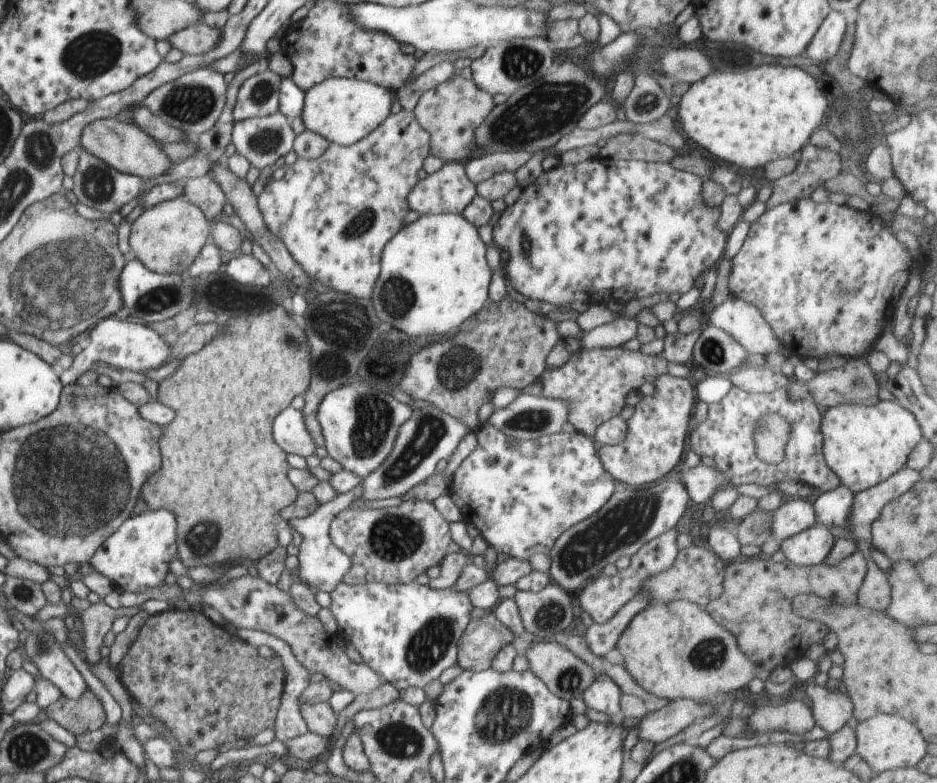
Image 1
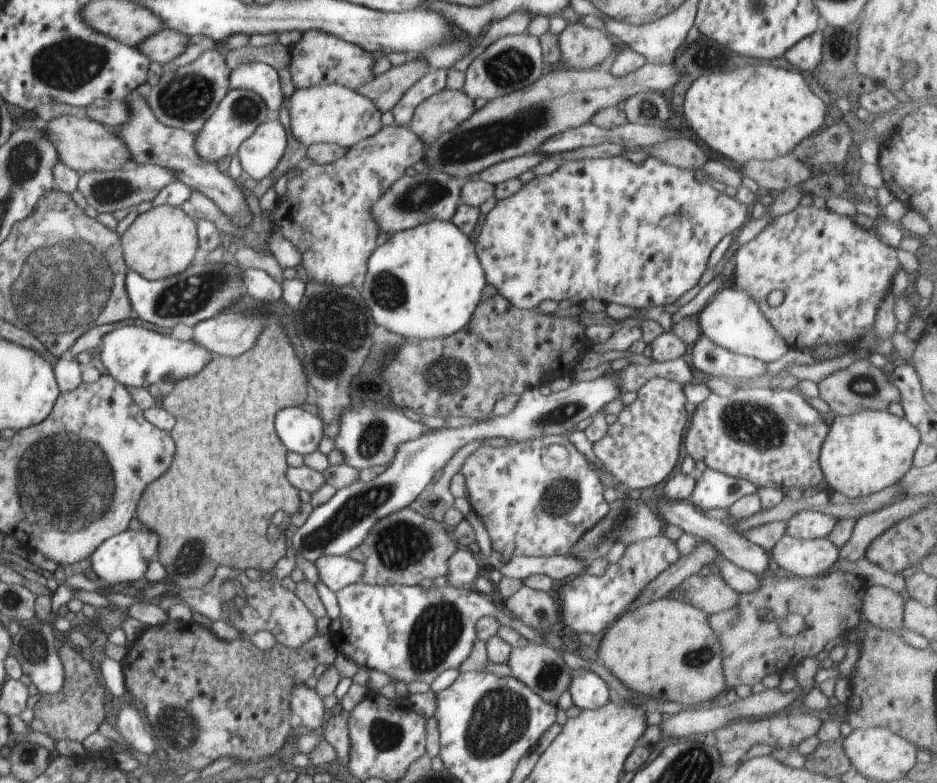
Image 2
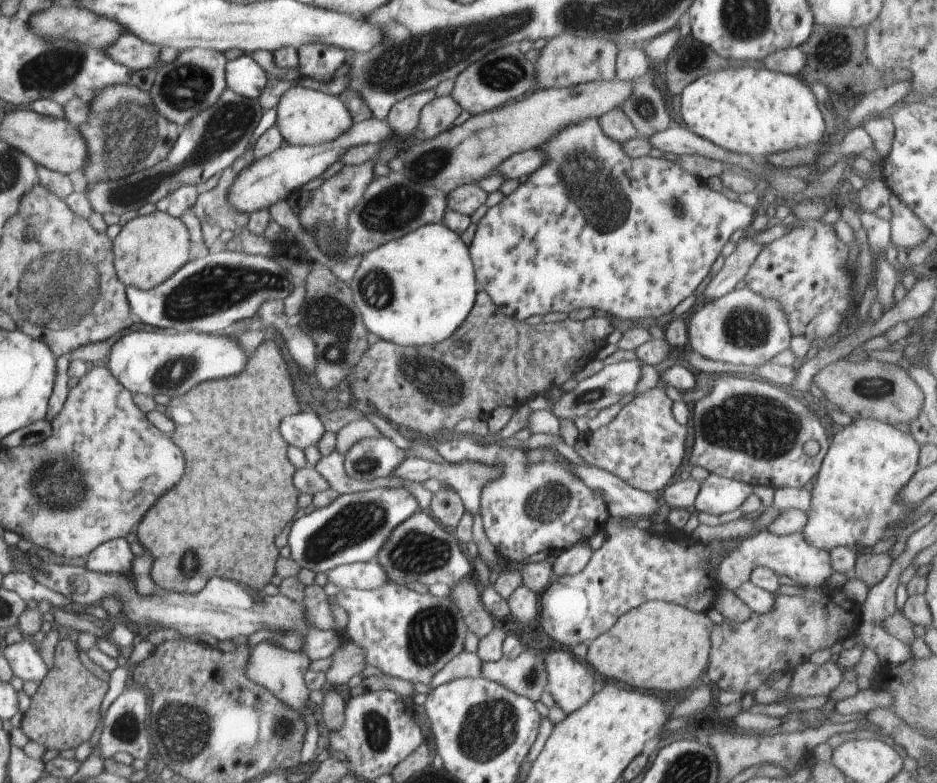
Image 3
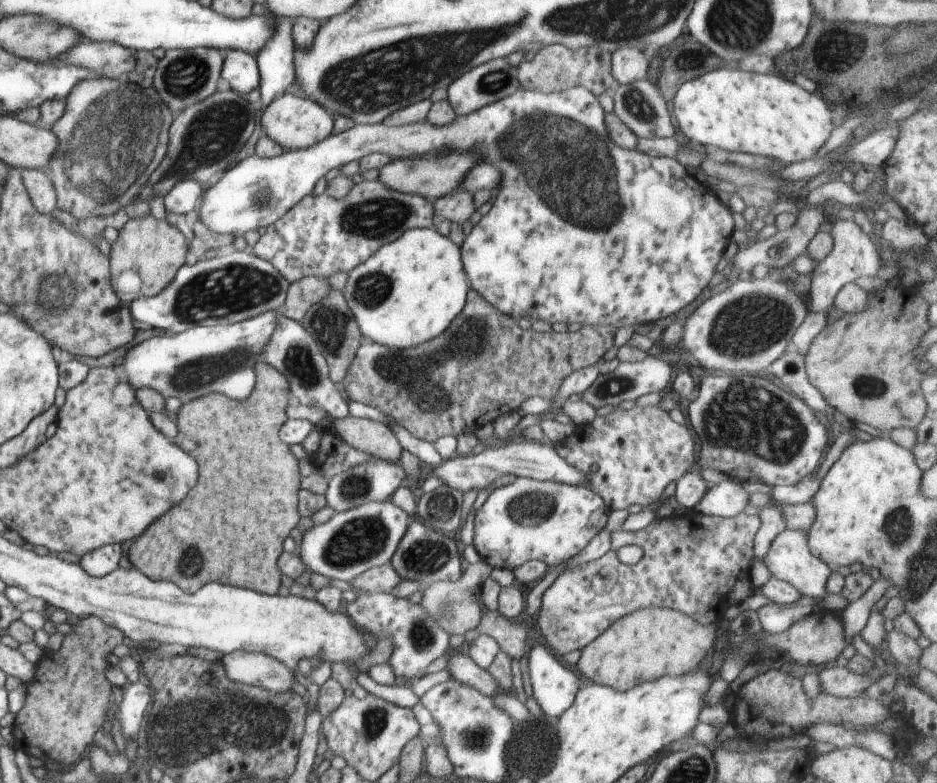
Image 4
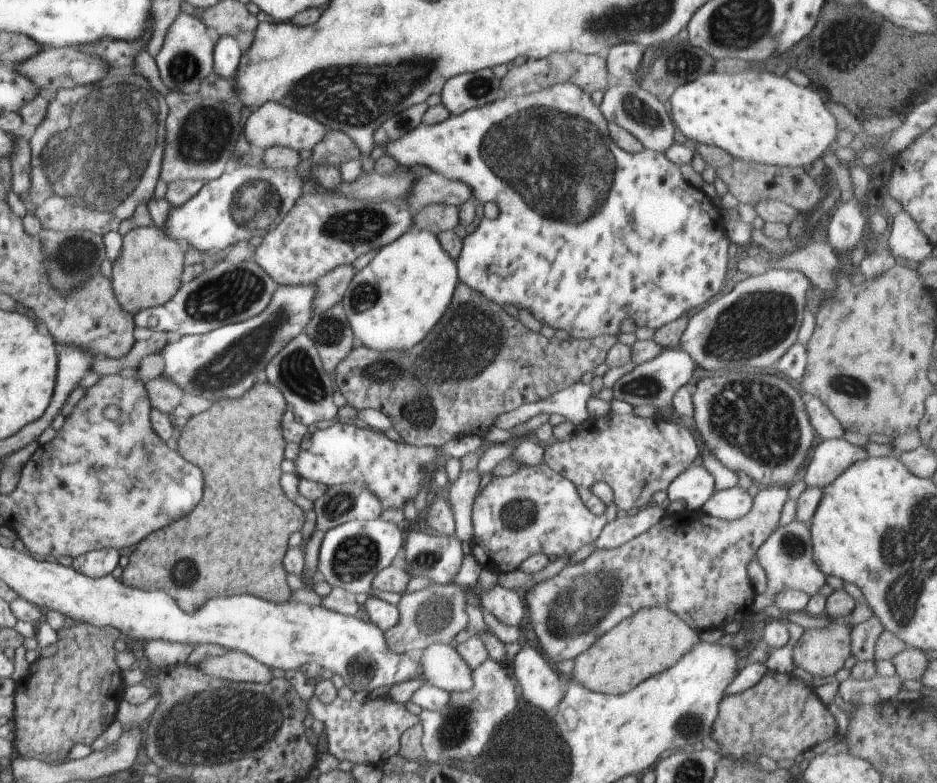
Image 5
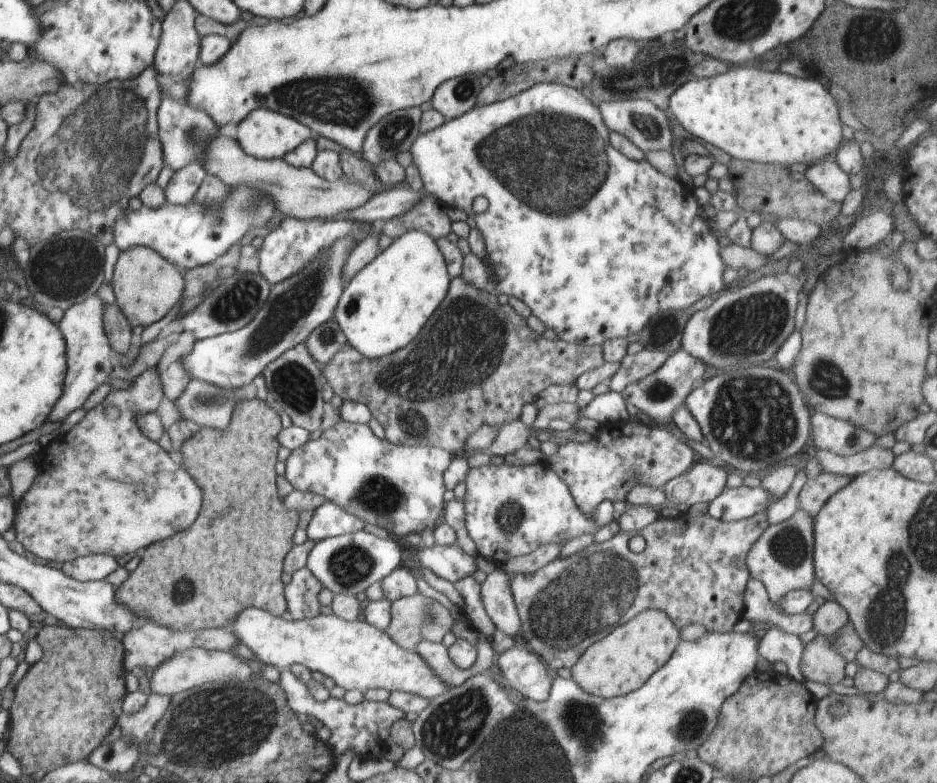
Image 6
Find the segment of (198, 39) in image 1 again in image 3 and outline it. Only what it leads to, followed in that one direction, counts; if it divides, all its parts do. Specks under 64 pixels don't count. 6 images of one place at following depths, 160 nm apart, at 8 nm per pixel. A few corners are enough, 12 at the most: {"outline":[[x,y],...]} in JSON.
{"outline":[[123,32],[104,52],[134,72],[158,67],[160,49]]}

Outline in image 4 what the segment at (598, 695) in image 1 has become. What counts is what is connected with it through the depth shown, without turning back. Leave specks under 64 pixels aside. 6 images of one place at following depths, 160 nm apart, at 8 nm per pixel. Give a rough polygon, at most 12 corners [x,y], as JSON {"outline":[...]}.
{"outline":[[544,645],[528,652],[544,715],[569,710],[584,681]]}

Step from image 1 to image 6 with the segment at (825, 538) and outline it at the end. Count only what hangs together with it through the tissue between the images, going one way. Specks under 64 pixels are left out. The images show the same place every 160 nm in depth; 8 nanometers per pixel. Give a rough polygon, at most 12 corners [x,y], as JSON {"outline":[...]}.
{"outline":[[802,509],[768,526],[746,558],[778,605],[812,590],[814,522]]}

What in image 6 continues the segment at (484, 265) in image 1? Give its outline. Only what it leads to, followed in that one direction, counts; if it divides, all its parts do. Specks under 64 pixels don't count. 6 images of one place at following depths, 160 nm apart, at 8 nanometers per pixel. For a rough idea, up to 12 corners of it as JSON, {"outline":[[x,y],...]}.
{"outline":[[412,230],[347,282],[333,318],[380,359],[408,346],[451,280]]}

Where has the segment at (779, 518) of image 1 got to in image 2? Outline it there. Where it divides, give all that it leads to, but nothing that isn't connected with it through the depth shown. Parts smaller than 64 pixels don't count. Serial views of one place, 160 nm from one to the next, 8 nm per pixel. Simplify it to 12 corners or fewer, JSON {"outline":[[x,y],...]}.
{"outline":[[802,511],[787,522],[799,539],[828,538],[839,520],[816,511]]}

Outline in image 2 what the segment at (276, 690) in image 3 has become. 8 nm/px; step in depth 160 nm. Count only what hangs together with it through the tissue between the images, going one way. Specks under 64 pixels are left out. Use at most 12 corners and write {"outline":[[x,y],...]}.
{"outline":[[298,684],[289,703],[296,724],[320,728],[325,708],[315,689]]}

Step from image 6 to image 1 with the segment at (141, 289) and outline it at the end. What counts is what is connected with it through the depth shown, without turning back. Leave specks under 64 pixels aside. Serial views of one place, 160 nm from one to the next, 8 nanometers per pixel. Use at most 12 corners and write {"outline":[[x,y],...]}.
{"outline":[[184,196],[132,224],[134,258],[158,274],[189,269],[210,221]]}

